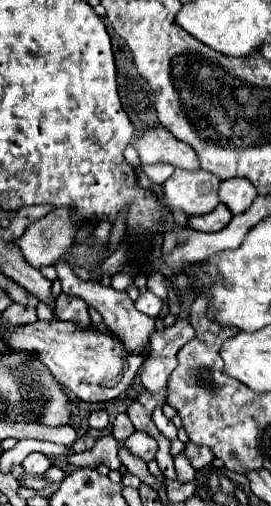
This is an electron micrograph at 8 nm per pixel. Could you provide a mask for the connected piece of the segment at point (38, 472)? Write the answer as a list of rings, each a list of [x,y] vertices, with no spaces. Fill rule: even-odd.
[[[31,452],[23,460],[23,468],[31,476],[43,476],[51,468],[51,460],[45,454],[41,454],[41,452]]]

